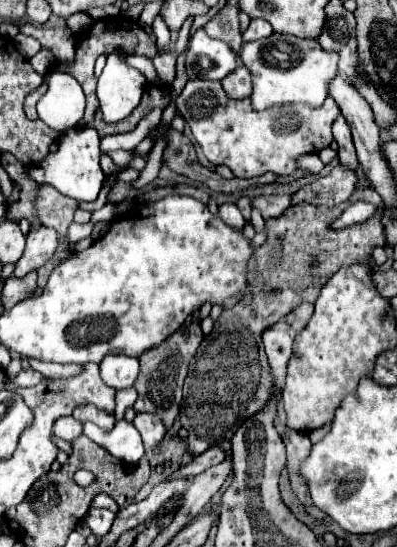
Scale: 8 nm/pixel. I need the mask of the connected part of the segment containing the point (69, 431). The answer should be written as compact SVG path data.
M63 417L63 419L57 419L57 423L53 425L53 433L59 439L73 441L73 439L83 435L83 425L73 417Z

